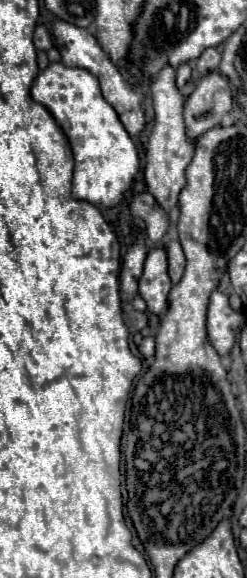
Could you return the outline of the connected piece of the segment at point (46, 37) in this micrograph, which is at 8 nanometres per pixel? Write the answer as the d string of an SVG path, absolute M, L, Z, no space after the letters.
M38 25L36 31L34 31L34 45L36 49L40 51L48 51L52 47L52 39L50 39L50 33L44 25Z

